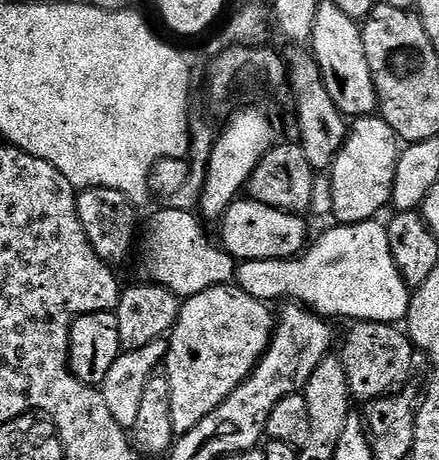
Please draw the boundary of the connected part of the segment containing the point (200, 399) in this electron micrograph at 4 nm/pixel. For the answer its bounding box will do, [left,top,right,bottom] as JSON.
[166,284,274,436]

